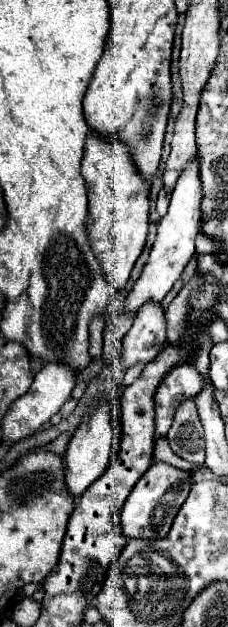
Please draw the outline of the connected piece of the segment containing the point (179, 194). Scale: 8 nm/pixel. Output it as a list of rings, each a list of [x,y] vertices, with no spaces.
[[[195,155],[189,161],[189,167],[185,167],[185,171],[179,175],[179,181],[171,195],[169,211],[157,225],[157,239],[153,243],[147,265],[143,267],[141,277],[137,279],[133,291],[125,301],[127,313],[137,313],[145,301],[163,301],[163,297],[181,277],[187,261],[195,253],[195,237],[201,231],[201,199],[203,199],[203,185],[199,173],[199,155]]]

